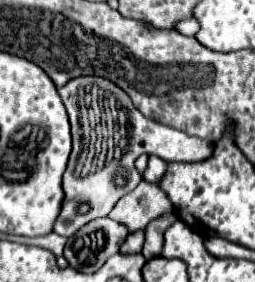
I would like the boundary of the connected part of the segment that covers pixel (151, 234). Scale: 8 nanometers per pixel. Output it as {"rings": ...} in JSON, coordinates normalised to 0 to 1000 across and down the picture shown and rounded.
{"rings":[[[651,759],[627,780],[604,780],[604,787],[580,794],[580,809],[573,809],[573,858],[565,858],[565,887],[557,887],[573,922],[596,922],[596,915],[612,915],[627,901],[635,865],[643,865],[643,816],[690,780],[698,780],[690,759]]]}

